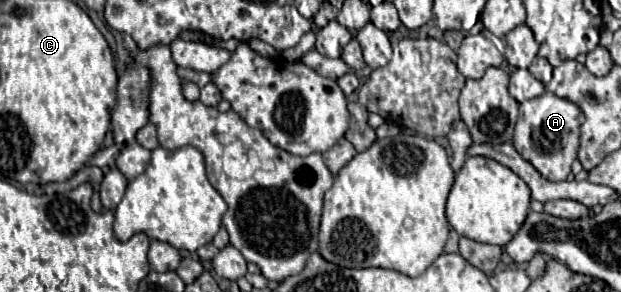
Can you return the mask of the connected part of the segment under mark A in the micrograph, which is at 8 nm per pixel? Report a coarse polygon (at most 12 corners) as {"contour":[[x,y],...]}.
{"contour":[[546,91],[520,103],[512,145],[544,179],[564,181],[584,113]]}

